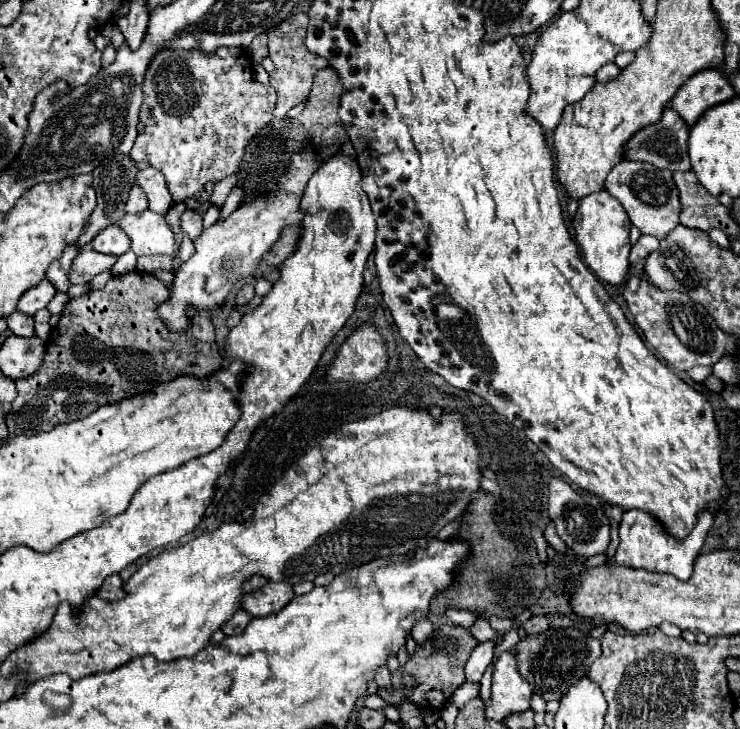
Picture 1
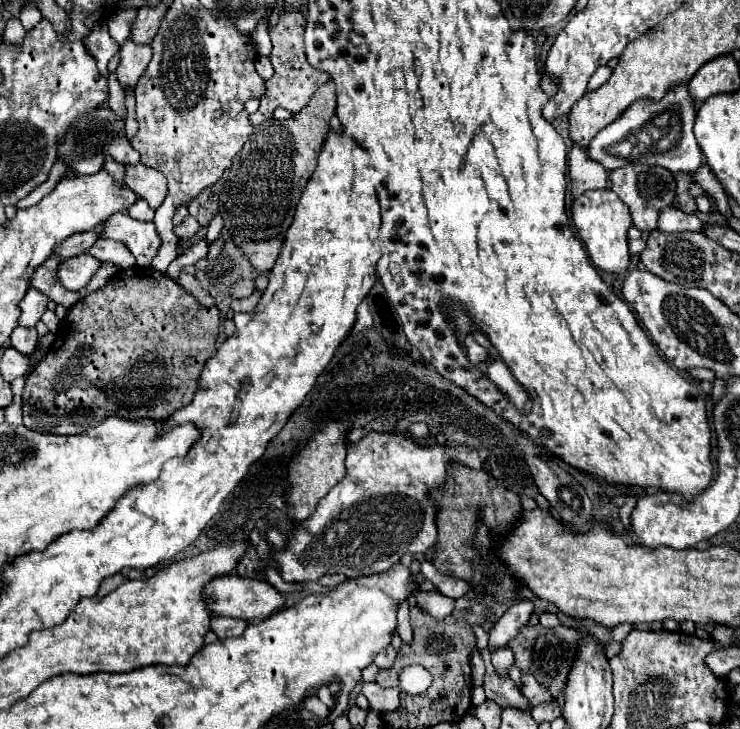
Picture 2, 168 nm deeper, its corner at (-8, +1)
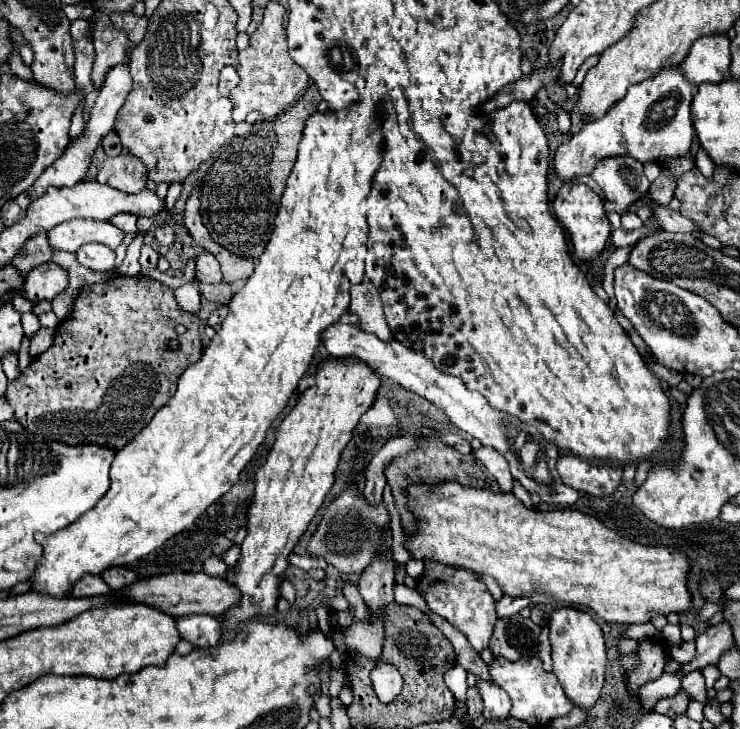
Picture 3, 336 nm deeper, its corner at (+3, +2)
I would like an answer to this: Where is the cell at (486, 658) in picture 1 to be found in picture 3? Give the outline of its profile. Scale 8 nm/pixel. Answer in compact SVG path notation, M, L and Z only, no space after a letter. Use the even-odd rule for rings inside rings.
M503 596L503 598L497 602L497 614L499 614L501 618L513 616L513 614L519 614L519 610L525 608L525 606L529 606L529 604L531 604L531 600L525 598L525 596L521 596L521 598Z

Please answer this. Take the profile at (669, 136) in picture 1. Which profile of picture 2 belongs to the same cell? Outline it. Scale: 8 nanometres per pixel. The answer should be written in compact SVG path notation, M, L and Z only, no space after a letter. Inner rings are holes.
M686 85L670 89L668 95L658 103L650 99L640 99L638 103L632 103L628 111L624 111L616 119L616 123L610 123L592 139L588 147L588 157L602 163L606 169L618 169L628 163L648 163L666 167L672 173L698 171L698 167L702 165L702 151L692 133L696 117L696 105L692 103L694 101L688 95Z

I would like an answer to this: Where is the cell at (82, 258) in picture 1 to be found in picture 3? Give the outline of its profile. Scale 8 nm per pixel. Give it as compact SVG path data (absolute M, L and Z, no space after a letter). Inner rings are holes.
M47 262L33 268L27 274L21 296L31 304L37 304L41 300L53 300L59 292L63 292L65 286L67 286L67 272L53 262Z

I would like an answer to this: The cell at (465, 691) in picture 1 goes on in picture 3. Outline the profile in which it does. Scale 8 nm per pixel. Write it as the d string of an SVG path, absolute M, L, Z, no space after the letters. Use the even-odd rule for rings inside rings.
M430 612L428 617L431 622L435 622L435 626L437 626L445 636L451 638L451 644L453 644L455 654L457 654L457 662L459 662L465 670L473 672L473 674L479 676L479 678L491 678L491 676L489 676L489 670L487 670L487 664L481 660L479 652L473 650L473 646L471 646L469 640L465 638L465 634L461 634L461 632L459 632L457 628L453 628L445 618L441 618L441 616L437 616L437 614L433 612Z

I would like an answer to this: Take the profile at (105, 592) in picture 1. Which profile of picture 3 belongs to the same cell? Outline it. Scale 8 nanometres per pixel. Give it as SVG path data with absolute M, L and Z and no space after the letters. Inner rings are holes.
M87 576L81 578L77 584L73 584L73 596L75 598L89 598L89 596L105 596L109 594L109 586L101 580L101 576Z

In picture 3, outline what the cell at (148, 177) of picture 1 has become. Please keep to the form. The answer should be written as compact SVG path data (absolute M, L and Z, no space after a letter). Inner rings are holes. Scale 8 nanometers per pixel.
M121 154L115 158L105 158L95 180L99 184L107 184L121 192L137 194L147 184L147 170L145 170L145 164L133 154L127 154L127 156Z

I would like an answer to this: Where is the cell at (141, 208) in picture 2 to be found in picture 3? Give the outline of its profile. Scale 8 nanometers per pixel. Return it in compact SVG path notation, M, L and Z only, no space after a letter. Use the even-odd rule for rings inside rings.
M117 214L111 218L113 226L117 226L119 230L123 230L125 234L133 234L137 232L137 216L133 214Z

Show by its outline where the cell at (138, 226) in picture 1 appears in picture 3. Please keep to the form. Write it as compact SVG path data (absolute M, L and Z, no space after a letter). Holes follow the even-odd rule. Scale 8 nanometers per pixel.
M77 218L49 230L47 238L53 250L65 250L75 254L83 244L89 244L89 242L99 242L115 250L125 238L125 234L119 228L115 228L111 222Z

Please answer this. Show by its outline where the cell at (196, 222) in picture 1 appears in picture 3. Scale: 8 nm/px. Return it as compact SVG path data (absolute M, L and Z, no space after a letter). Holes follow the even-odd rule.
M165 224L165 226L159 226L159 228L155 230L153 240L155 240L157 246L171 246L173 240L175 240L175 232L173 232L173 228L167 226L167 224Z

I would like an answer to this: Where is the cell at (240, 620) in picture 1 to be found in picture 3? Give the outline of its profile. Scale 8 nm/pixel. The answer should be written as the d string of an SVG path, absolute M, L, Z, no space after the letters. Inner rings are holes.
M189 614L189 616L181 616L175 622L181 638L191 642L195 648L217 646L223 634L219 620L211 614Z

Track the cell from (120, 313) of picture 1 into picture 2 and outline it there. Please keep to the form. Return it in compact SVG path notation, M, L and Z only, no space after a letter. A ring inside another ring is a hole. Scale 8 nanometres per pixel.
M132 267L116 273L106 287L86 295L68 311L52 349L28 375L22 395L24 427L40 433L74 435L100 423L106 417L100 413L114 413L116 409L122 415L140 413L140 417L156 419L172 415L192 401L206 361L216 355L218 315L218 307L198 305L174 279L152 271L152 267Z

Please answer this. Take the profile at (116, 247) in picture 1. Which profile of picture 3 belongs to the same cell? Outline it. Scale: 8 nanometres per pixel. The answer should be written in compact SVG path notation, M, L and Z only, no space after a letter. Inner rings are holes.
M85 244L77 252L77 262L95 272L111 272L115 268L115 252L105 244Z

